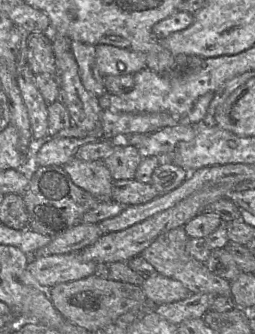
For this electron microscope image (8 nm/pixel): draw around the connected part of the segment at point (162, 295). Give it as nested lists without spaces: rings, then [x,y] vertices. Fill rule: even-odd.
[[[160,274],[147,277],[141,288],[152,306],[180,301],[194,294],[181,282]]]

